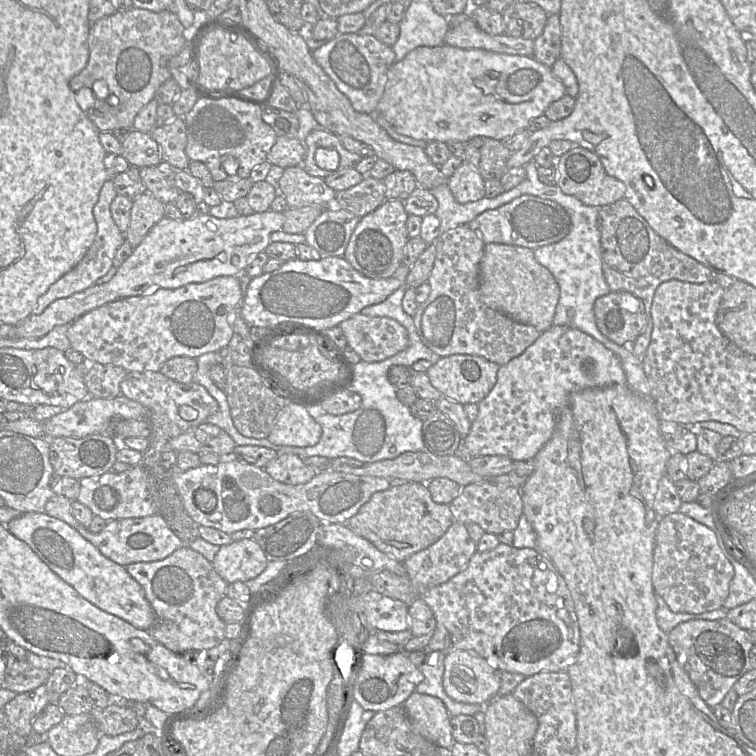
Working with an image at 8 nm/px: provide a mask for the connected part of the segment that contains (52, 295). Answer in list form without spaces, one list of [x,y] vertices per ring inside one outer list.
[[[110,178],[101,187],[98,201],[93,208],[97,233],[92,245],[76,266],[54,282],[47,292],[38,298],[32,309],[33,315],[41,314],[53,301],[57,299],[69,297],[94,285],[95,282],[100,277],[104,276],[113,266],[115,253],[125,241],[125,234],[118,229],[110,212],[110,205],[116,196],[117,192]]]

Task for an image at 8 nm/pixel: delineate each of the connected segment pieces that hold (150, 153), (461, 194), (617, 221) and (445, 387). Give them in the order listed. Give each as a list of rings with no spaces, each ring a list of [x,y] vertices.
[[[131,129],[121,145],[121,155],[131,166],[140,169],[155,166],[162,161],[159,145],[150,133]]]
[[[464,161],[448,179],[448,187],[460,204],[474,202],[485,197],[485,180]]]
[[[624,198],[599,207],[598,228],[602,271],[610,291],[629,292],[641,299],[644,304],[647,319],[645,329],[630,345],[633,353],[643,359],[651,342],[653,330],[651,304],[657,287],[671,279],[701,284],[715,280],[715,275],[705,265],[663,240]]]
[[[453,354],[441,357],[426,371],[431,385],[443,397],[464,404],[477,404],[484,399],[496,383],[499,365],[484,357],[469,354]]]

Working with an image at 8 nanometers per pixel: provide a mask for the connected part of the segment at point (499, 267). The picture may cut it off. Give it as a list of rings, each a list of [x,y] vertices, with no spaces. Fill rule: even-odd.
[[[488,243],[485,245],[480,262],[479,294],[481,302],[487,307],[508,316],[514,321],[534,326],[542,333],[553,325],[560,289],[550,271],[536,261],[532,249],[516,245]]]

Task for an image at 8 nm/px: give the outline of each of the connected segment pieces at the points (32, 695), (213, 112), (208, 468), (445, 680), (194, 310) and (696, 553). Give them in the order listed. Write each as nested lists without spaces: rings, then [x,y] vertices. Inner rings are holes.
[[[43,684],[34,690],[18,693],[5,705],[3,712],[12,730],[28,737],[33,731],[33,721],[49,703],[47,688]]]
[[[198,98],[193,108],[183,118],[187,128],[185,153],[190,161],[202,162],[210,171],[214,181],[249,178],[252,169],[267,160],[267,155],[277,139],[274,129],[263,120],[260,105],[236,99]],[[227,157],[234,157],[239,162],[237,174],[229,176],[226,173],[223,159],[227,159]]]
[[[235,458],[223,459],[217,465],[201,464],[184,472],[174,469],[171,478],[178,490],[187,514],[199,526],[220,530],[228,535],[244,529],[258,530],[274,525],[298,511],[311,512],[321,523],[346,523],[354,516],[372,494],[387,490],[392,481],[387,478],[360,476],[319,471],[309,482],[288,485],[273,479],[264,468],[241,463]],[[198,489],[214,493],[216,505],[211,512],[204,512],[195,504]]]
[[[452,649],[444,658],[442,684],[456,702],[485,705],[498,697],[500,672],[476,653]]]
[[[219,276],[204,283],[190,283],[176,289],[158,289],[141,296],[119,299],[95,308],[69,325],[67,337],[70,348],[80,352],[85,361],[113,365],[126,371],[158,372],[170,358],[198,358],[226,348],[234,334],[229,313],[242,306],[243,293],[238,276]]]
[[[681,512],[662,517],[655,536],[652,584],[675,613],[699,614],[723,606],[734,568],[723,554],[715,532]]]

